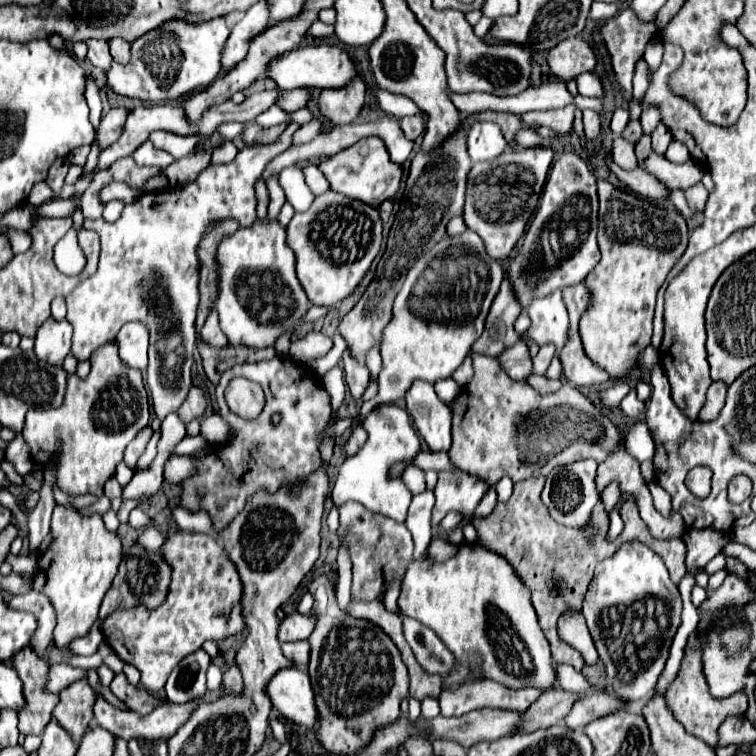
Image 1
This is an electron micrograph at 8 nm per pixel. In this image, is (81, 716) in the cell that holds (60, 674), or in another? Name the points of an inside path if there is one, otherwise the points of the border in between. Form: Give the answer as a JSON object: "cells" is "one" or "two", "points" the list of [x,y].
{"cells":"two","points":[[58,694],[63,689],[66,689],[69,685],[71,685],[73,681],[87,678]]}

